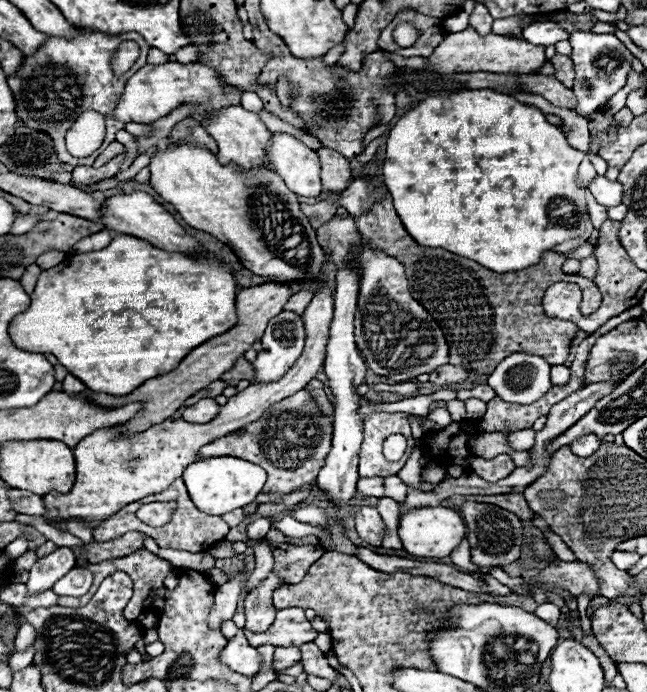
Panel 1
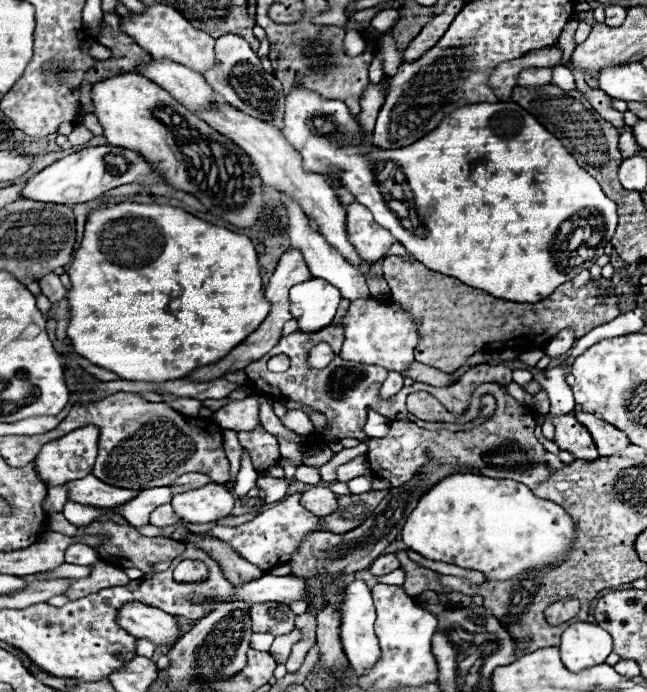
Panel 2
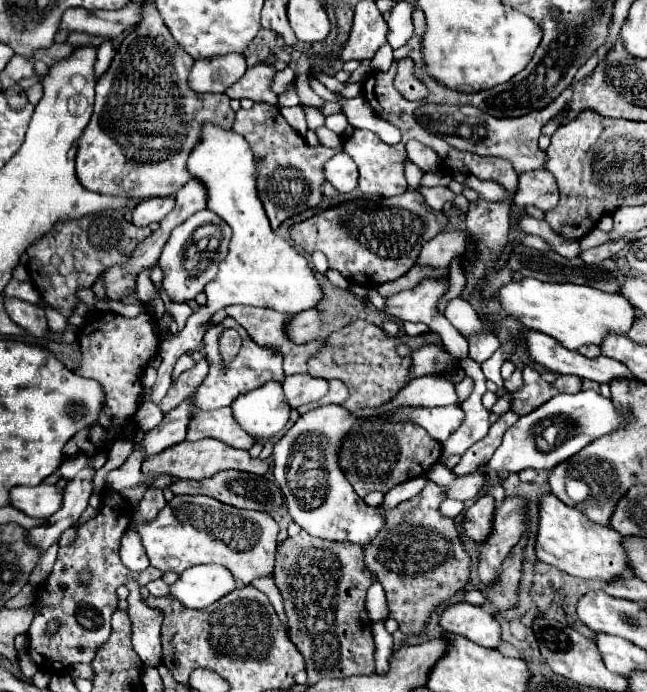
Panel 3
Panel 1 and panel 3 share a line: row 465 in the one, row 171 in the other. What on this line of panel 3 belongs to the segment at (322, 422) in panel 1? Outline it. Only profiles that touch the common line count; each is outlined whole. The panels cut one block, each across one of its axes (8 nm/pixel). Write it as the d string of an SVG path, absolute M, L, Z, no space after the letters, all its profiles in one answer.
M254 102L254 106L248 110L240 108L236 112L232 130L242 134L254 152L254 162L258 170L258 198L264 204L272 230L276 230L286 218L316 208L324 202L322 184L326 182L326 178L322 168L324 162L338 152L338 148L308 146L306 140L298 136L298 132L290 128L290 124L286 124L284 116L280 114L280 108L266 102Z

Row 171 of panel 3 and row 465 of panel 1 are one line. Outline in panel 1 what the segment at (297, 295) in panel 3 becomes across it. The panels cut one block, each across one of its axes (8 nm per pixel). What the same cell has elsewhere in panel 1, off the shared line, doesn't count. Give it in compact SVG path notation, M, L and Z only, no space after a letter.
M214 456L214 458L202 458L202 460L192 462L184 470L182 478L186 482L188 494L190 494L192 502L196 504L196 508L206 514L220 516L220 514L232 512L236 508L242 508L242 506L254 502L254 498L258 496L258 492L262 490L264 482L266 482L266 472L262 468L258 468L256 464L250 464L242 458Z

